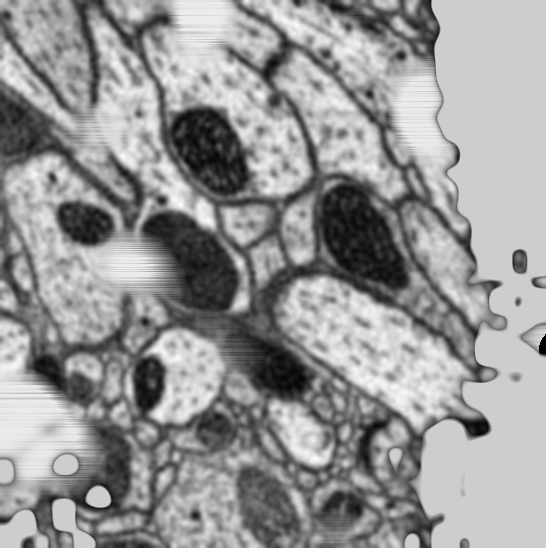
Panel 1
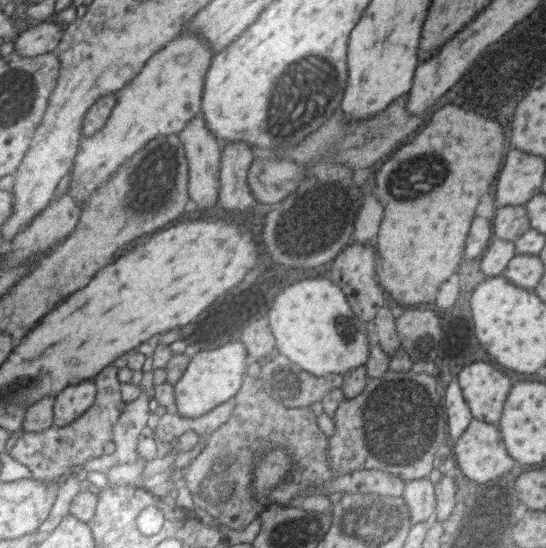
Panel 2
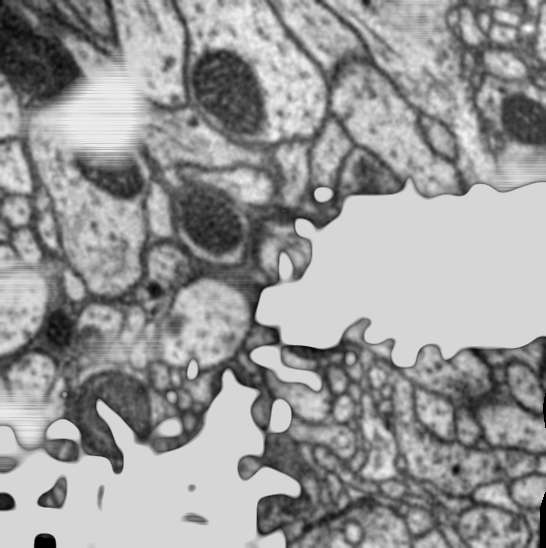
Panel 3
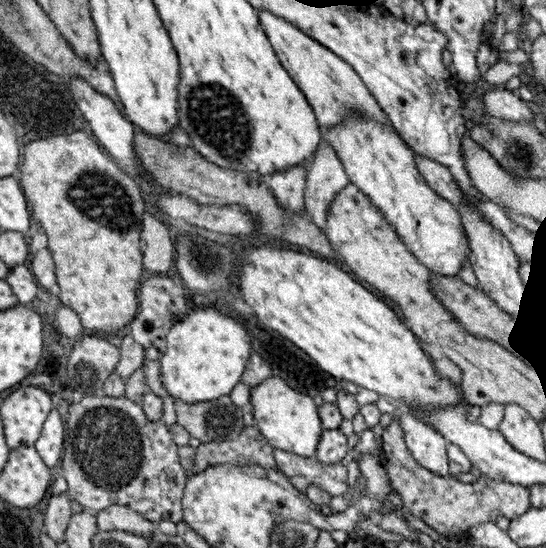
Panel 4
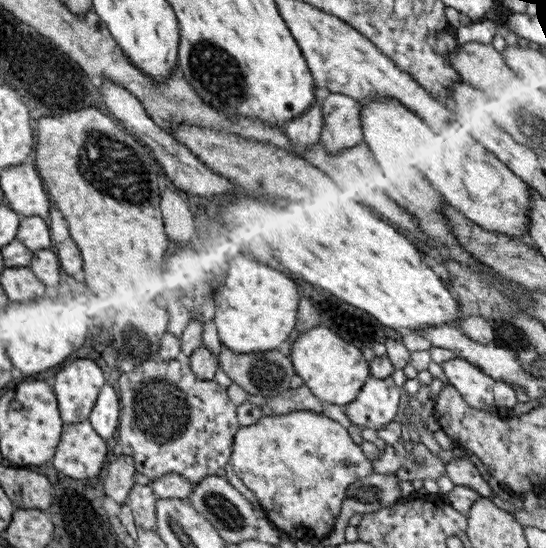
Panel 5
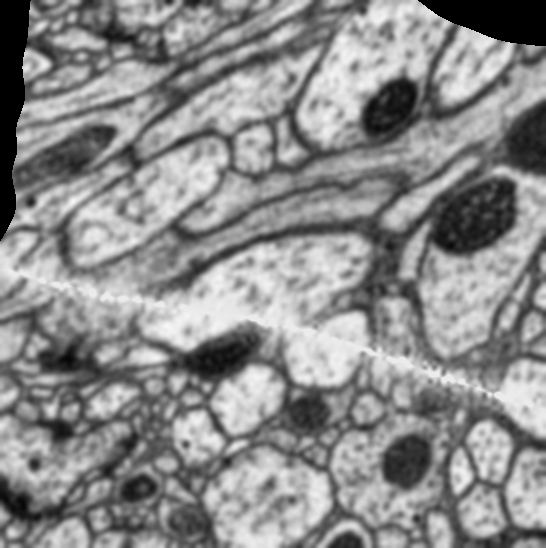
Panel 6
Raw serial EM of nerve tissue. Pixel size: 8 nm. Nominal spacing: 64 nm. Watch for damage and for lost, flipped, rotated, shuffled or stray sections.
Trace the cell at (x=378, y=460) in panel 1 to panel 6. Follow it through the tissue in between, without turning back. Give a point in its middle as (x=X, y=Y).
(x=40, y=467)

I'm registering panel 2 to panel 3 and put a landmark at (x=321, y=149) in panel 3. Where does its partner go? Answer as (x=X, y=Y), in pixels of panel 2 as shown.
(x=208, y=141)

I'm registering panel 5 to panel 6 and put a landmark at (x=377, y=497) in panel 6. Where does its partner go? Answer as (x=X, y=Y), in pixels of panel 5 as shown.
(x=187, y=449)

